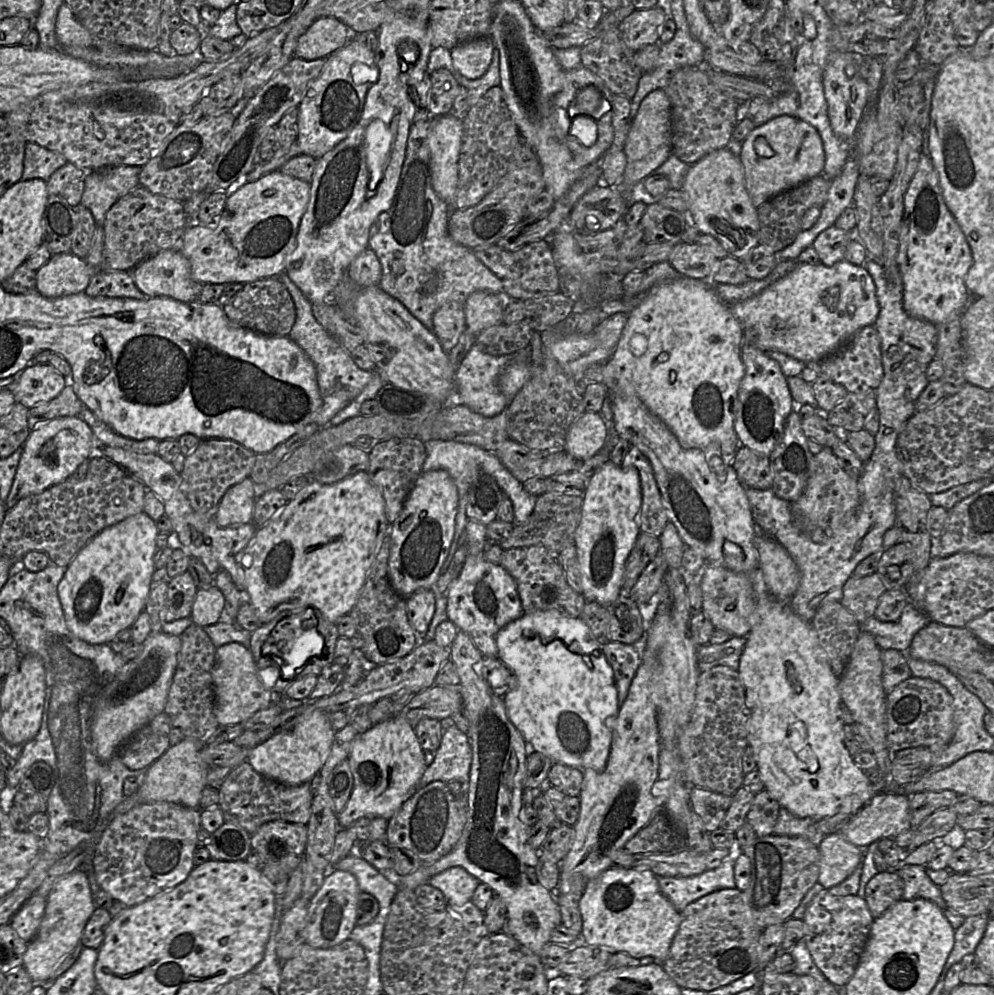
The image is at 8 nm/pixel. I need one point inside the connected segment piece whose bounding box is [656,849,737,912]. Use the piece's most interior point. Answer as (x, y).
(681, 891)

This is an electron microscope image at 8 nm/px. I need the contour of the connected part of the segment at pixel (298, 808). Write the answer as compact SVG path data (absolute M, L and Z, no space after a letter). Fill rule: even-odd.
M248 761L232 769L222 781L220 808L225 822L232 822L252 835L262 824L282 820L307 824L311 815L312 791L310 781L300 785L289 785L264 777L253 769Z

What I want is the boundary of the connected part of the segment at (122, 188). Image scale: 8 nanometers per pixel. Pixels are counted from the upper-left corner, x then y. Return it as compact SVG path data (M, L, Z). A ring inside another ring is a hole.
M115 166L87 170L81 204L90 210L97 226L104 226L110 208L140 186L141 167Z

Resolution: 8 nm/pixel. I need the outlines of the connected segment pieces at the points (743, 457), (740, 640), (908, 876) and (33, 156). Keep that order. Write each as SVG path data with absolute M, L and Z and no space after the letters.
M741 446L735 454L733 469L744 487L759 490L772 487L772 467L768 456Z
M732 636L722 644L709 642L707 645L698 646L697 663L699 670L703 672L722 665L738 671L746 640L745 637Z
M901 864L896 869L889 869L895 870L899 874L899 876L904 881L904 892L903 892L903 899L910 901L915 900L917 898L924 898L939 906L942 910L948 908L946 902L942 898L940 886L936 885L932 882L927 874L927 869L924 865L912 865L912 864Z
M27 142L21 180L39 178L48 182L51 175L67 162L62 154L49 150L35 142Z

